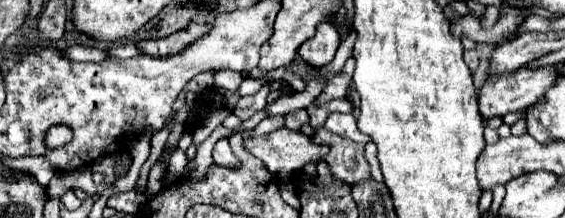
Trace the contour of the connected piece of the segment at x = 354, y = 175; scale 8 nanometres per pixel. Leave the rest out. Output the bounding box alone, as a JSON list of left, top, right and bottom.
[313,125,371,187]

